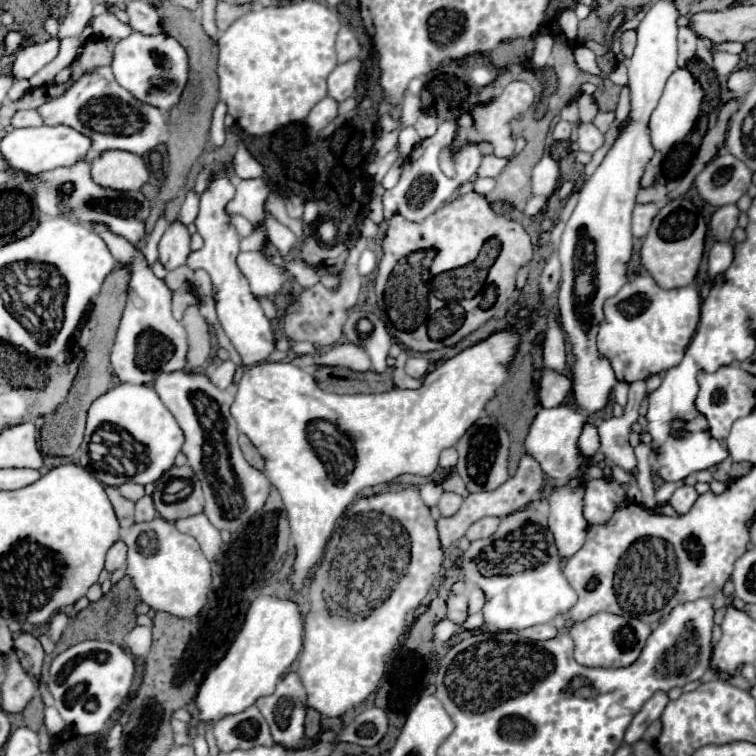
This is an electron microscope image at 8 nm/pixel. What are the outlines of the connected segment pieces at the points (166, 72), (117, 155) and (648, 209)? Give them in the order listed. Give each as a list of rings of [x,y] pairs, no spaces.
[[[132,31],[128,37],[116,41],[112,47],[112,73],[116,81],[134,95],[134,99],[154,105],[156,109],[170,113],[184,91],[184,85],[188,81],[188,55],[186,49],[170,35],[158,33],[158,35],[142,35],[138,31]]]
[[[104,151],[90,165],[94,183],[114,191],[138,191],[150,177],[144,159],[128,151]]]
[[[644,203],[644,205],[634,207],[634,215],[632,215],[632,233],[634,233],[634,237],[640,239],[648,233],[656,213],[658,213],[656,203]]]

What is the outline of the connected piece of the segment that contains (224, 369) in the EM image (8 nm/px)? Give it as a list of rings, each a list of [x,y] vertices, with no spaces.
[[[222,361],[212,373],[210,373],[210,381],[220,387],[220,389],[226,389],[232,385],[232,379],[234,379],[234,373],[236,373],[236,365],[232,361]]]

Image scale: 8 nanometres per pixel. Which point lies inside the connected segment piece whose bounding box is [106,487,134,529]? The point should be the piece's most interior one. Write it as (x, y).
(124, 509)

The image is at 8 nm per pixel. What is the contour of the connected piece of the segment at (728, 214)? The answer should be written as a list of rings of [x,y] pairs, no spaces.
[[[724,205],[716,209],[716,213],[710,219],[710,233],[716,241],[730,241],[732,231],[738,225],[738,207],[736,205]]]

